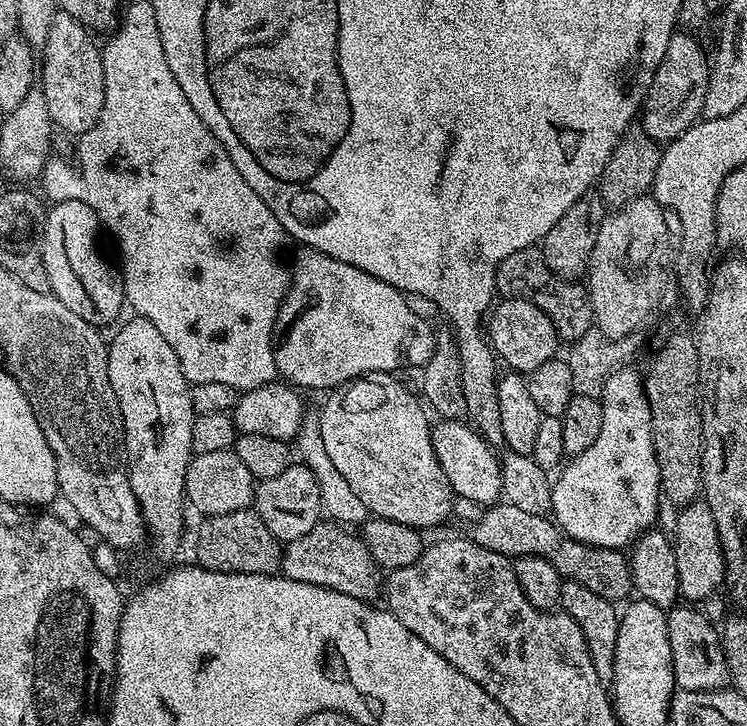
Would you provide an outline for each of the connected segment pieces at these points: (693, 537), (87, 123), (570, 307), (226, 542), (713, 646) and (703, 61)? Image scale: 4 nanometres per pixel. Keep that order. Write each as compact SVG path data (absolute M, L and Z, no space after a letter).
M703 502L683 505L676 514L676 534L672 540L678 562L678 586L685 601L700 602L716 591L724 582L724 555L718 538L718 526L714 526L714 514Z
M57 11L54 20L50 24L49 37L46 38L46 46L40 50L42 62L38 74L40 77L40 87L46 97L46 108L50 111L53 125L60 129L79 136L90 130L97 124L98 115L102 112L102 105L105 101L105 71L102 70L103 53L99 45L92 40L93 35L89 29L82 26L76 18Z
M539 247L523 248L514 254L510 254L510 258L506 258L498 266L498 274L496 275L496 290L501 297L510 300L525 300L526 302L534 302L534 306L538 306L538 310L542 310L546 314L546 318L550 318L550 322L554 322L554 330L557 337L561 341L574 342L578 338L582 338L588 332L593 331L592 307L588 301L588 289L583 283L573 282L570 280L562 280L551 272L544 265L544 257Z
M252 508L234 510L230 514L218 514L217 516L206 516L199 521L200 529L196 532L196 557L195 563L206 570L215 572L233 572L234 574L266 574L274 576L280 572L280 562L283 558L284 548L274 534L266 527L266 522Z
M676 606L667 613L668 633L670 634L670 658L672 659L672 669L676 686L682 692L714 692L723 689L729 683L728 671L726 670L726 658L720 645L720 634L717 625L712 625L702 613L699 607Z
M675 32L666 46L662 62L652 75L645 89L640 112L640 128L647 136L659 144L673 140L697 123L704 107L705 88L708 85L710 62L697 40L691 33Z

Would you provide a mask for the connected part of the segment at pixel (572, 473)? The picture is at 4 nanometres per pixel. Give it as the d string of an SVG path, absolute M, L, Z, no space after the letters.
M632 366L618 369L606 378L598 399L602 406L602 430L598 430L590 450L582 450L582 454L571 457L559 469L552 486L550 516L566 536L578 543L589 548L624 550L657 523L662 503L643 375Z

